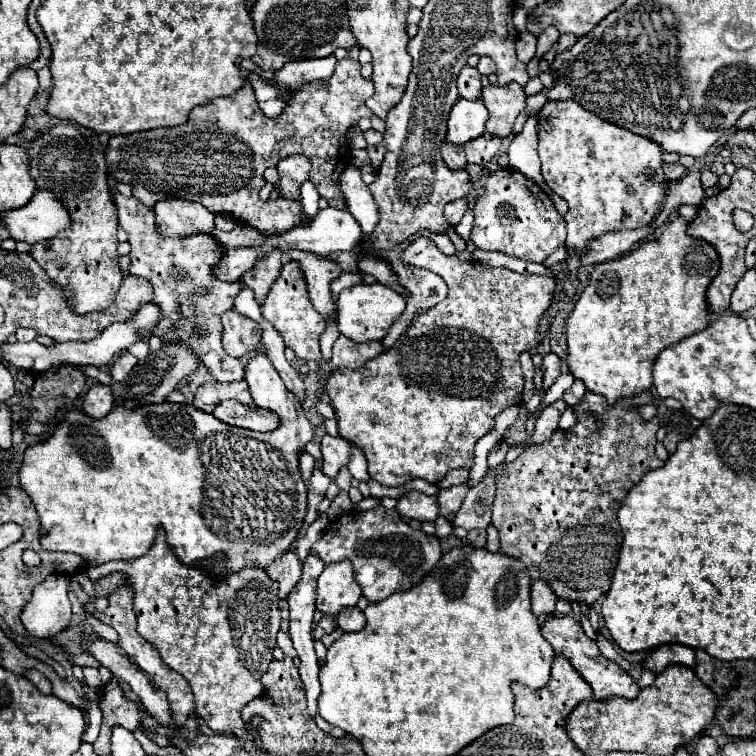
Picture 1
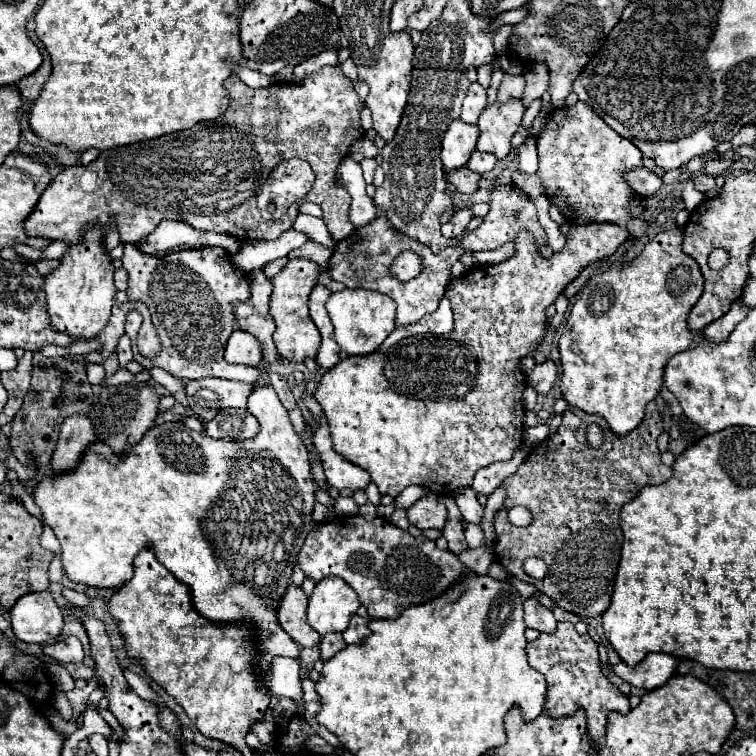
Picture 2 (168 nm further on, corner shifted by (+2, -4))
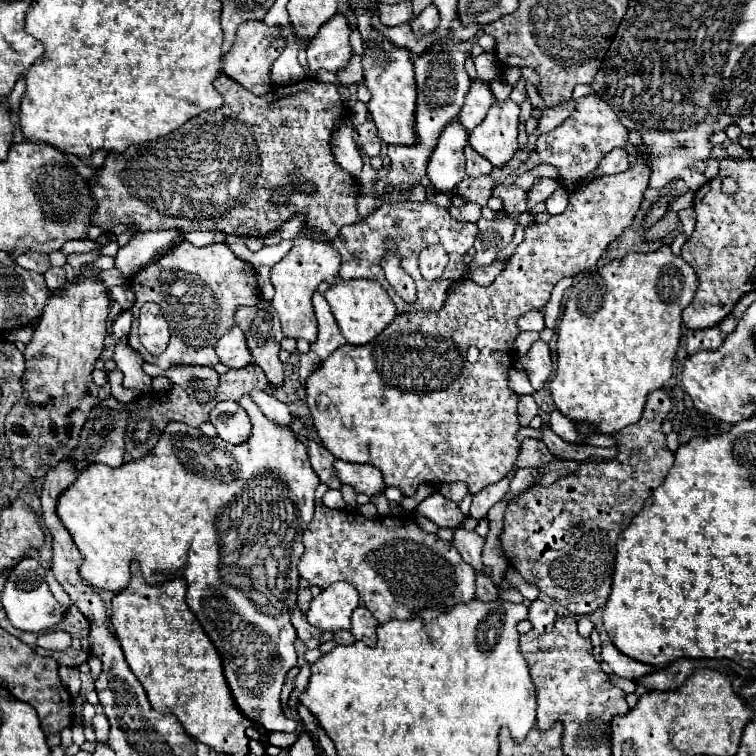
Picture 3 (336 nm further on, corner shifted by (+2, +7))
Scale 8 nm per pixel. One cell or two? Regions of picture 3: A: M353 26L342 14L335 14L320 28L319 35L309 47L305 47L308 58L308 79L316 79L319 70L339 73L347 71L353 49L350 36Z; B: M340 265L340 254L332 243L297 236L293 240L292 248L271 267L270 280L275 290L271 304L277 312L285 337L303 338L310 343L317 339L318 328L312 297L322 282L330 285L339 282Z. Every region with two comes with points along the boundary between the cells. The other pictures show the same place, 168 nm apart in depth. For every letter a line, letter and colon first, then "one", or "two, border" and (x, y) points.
A: one
B: one

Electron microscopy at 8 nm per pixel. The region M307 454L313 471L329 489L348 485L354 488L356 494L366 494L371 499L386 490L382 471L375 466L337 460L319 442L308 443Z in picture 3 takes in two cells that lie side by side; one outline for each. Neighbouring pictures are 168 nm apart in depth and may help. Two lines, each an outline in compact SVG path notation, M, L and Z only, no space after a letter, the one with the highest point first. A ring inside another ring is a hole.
M310 442L307 447L310 465L313 471L316 472L321 482L326 484L329 489L341 489L343 482L335 473L335 456L328 452L319 442Z
M336 459L335 473L336 476L339 476L343 485L352 486L356 494L366 494L372 499L386 490L382 471L375 466Z

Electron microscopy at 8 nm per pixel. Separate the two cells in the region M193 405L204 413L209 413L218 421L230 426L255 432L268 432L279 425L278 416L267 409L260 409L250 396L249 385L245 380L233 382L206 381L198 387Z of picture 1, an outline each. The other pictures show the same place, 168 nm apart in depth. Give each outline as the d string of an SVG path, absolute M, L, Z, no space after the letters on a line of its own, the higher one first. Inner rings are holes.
M245 380L233 382L206 381L198 387L193 405L204 413L212 414L215 407L225 400L235 400L248 407L255 406Z
M235 400L219 403L211 415L222 423L255 432L272 431L279 425L274 412L256 406L248 407Z

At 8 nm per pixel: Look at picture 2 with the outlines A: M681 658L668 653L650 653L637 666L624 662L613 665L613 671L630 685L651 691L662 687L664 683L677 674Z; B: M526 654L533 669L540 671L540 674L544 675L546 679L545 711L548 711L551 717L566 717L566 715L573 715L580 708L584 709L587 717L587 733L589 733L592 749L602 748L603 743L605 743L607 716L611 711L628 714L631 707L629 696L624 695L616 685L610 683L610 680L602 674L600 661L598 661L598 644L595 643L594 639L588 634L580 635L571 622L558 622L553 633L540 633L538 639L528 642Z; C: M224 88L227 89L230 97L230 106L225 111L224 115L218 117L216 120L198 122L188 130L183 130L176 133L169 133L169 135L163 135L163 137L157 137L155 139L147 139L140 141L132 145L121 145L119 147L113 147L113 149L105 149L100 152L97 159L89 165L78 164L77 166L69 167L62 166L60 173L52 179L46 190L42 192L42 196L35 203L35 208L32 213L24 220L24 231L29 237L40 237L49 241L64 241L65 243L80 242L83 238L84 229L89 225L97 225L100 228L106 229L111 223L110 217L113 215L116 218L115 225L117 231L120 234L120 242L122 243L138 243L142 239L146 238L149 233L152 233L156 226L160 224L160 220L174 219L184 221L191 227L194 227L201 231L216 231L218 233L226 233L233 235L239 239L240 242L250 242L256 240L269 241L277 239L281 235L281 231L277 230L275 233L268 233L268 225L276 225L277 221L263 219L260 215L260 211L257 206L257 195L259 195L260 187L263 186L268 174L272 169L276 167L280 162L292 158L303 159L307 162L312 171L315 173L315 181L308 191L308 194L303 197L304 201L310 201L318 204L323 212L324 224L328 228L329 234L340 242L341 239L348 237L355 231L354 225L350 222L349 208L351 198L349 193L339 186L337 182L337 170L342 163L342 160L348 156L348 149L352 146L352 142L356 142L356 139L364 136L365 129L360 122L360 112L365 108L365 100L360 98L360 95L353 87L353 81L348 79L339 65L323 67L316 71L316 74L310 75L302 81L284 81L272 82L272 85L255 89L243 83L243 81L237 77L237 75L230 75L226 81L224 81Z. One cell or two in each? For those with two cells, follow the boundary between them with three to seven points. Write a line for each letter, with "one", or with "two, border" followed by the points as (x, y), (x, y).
A: one
B: one
C: one

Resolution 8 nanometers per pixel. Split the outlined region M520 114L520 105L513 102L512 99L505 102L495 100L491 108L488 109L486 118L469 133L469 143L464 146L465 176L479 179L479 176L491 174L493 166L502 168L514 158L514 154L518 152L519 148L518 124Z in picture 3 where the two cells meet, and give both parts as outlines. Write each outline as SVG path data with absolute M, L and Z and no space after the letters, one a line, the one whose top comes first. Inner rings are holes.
M512 99L496 101L486 118L469 133L469 143L492 167L502 168L518 152L521 108Z
M466 143L464 146L465 176L471 176L473 179L479 179L479 176L489 175L492 172L492 164L485 160L470 146L470 143Z

